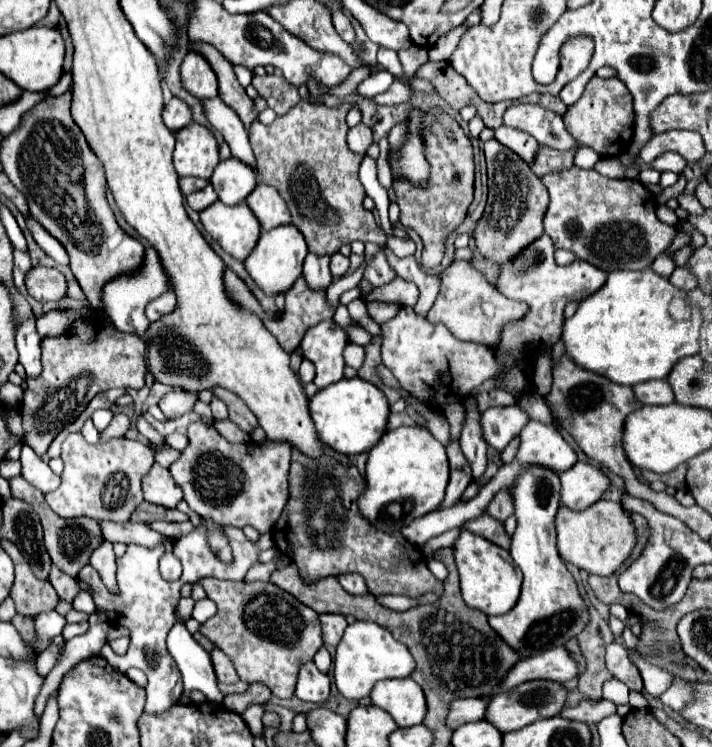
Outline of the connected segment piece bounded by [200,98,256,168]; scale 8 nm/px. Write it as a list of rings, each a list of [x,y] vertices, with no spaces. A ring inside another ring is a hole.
[[[212,98],[212,100],[200,100],[204,114],[208,118],[208,122],[224,136],[224,140],[228,142],[232,156],[246,162],[248,166],[256,166],[256,160],[252,156],[252,146],[248,140],[248,132],[244,128],[244,124],[240,122],[240,118],[236,116],[236,112],[226,106],[220,98]]]

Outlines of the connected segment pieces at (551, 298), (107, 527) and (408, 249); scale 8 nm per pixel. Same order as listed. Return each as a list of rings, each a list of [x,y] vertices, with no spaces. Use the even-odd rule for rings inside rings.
[[[540,236],[512,264],[504,264],[500,268],[498,290],[512,300],[526,302],[530,306],[530,312],[526,314],[526,318],[512,322],[504,328],[498,350],[504,350],[504,348],[518,350],[522,346],[528,352],[532,352],[534,346],[540,348],[542,344],[556,344],[558,338],[562,336],[566,304],[588,298],[590,294],[598,292],[606,280],[608,280],[608,272],[582,260],[574,260],[568,266],[558,266],[554,262],[552,240],[548,240],[548,236]]]
[[[100,520],[98,524],[100,524],[100,530],[102,530],[102,536],[104,536],[104,540],[108,540],[108,542],[140,544],[140,546],[150,546],[150,548],[152,548],[152,546],[156,546],[156,544],[160,544],[160,542],[164,542],[164,544],[168,546],[166,538],[164,538],[162,534],[158,534],[158,532],[150,530],[146,524],[136,524],[136,522],[124,522],[124,524],[116,524],[116,522],[108,522],[108,520]]]
[[[386,236],[386,246],[388,246],[396,256],[400,256],[400,258],[410,256],[410,254],[414,254],[414,250],[416,250],[416,246],[414,246],[412,240],[398,240],[398,238],[392,238],[392,236]]]

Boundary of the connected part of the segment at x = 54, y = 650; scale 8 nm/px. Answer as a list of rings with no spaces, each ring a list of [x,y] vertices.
[[[52,644],[52,648],[48,648],[44,654],[38,656],[38,660],[36,660],[36,668],[38,668],[38,674],[40,674],[40,676],[46,676],[46,674],[54,668],[56,658],[58,658],[60,652],[62,652],[62,650],[60,650],[56,644]]]

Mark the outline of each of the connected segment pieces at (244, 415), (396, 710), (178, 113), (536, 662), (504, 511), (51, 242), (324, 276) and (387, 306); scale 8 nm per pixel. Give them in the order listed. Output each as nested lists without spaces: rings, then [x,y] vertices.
[[[212,388],[212,392],[214,392],[214,396],[218,396],[228,406],[230,420],[234,424],[238,424],[244,432],[250,432],[252,430],[252,424],[258,424],[258,420],[252,414],[252,410],[234,392],[230,392],[226,388]]]
[[[382,680],[372,690],[372,704],[384,708],[400,728],[416,726],[426,716],[426,698],[422,688],[412,680]]]
[[[172,98],[172,100],[164,106],[162,118],[164,118],[164,124],[166,124],[172,132],[176,132],[176,130],[180,130],[180,128],[184,128],[186,124],[192,122],[192,112],[190,112],[190,108],[188,108],[188,104],[186,104],[184,100]]]
[[[556,646],[548,652],[542,652],[538,656],[530,656],[520,660],[504,678],[502,690],[516,688],[516,684],[528,682],[528,680],[572,680],[578,676],[578,662],[574,656],[564,648]]]
[[[500,490],[494,500],[488,504],[486,514],[496,518],[498,522],[504,522],[508,516],[512,516],[512,500],[508,500],[508,492]]]
[[[28,214],[28,218],[26,218],[26,226],[28,226],[32,238],[36,240],[36,244],[38,244],[56,264],[68,264],[68,254],[64,252],[64,246],[62,246],[56,238],[52,238],[30,214]]]
[[[308,254],[304,260],[304,278],[308,280],[310,288],[322,290],[332,284],[332,274],[330,274],[330,256],[318,256],[318,254]]]
[[[372,300],[372,302],[366,302],[366,310],[370,314],[370,318],[376,322],[376,324],[384,324],[386,320],[394,318],[400,310],[400,304],[390,304],[390,302],[380,302],[380,300]]]

